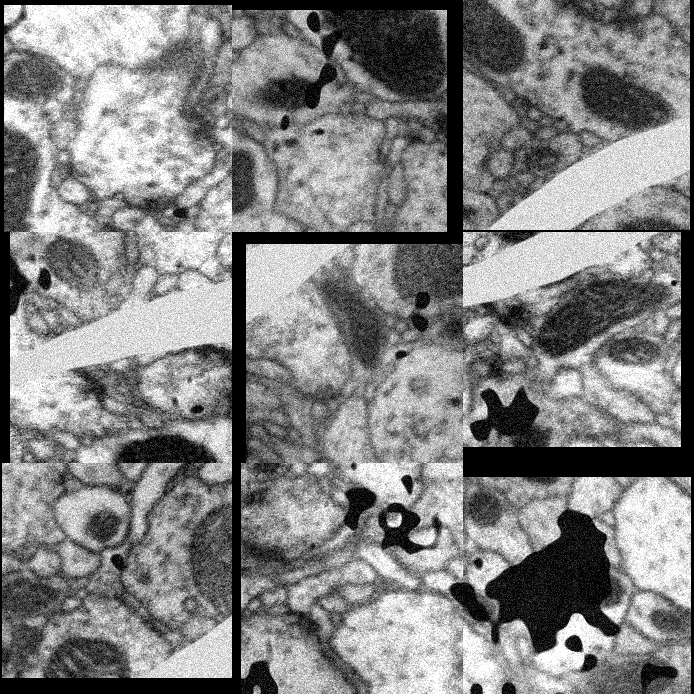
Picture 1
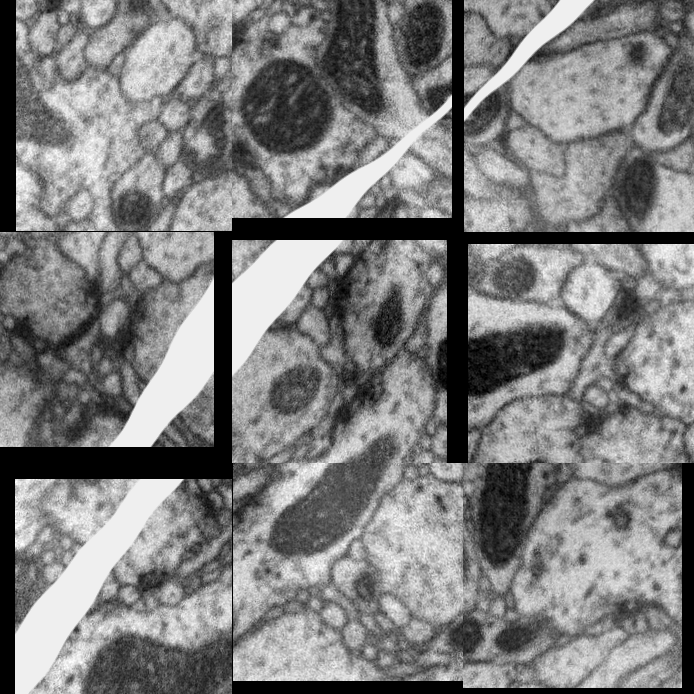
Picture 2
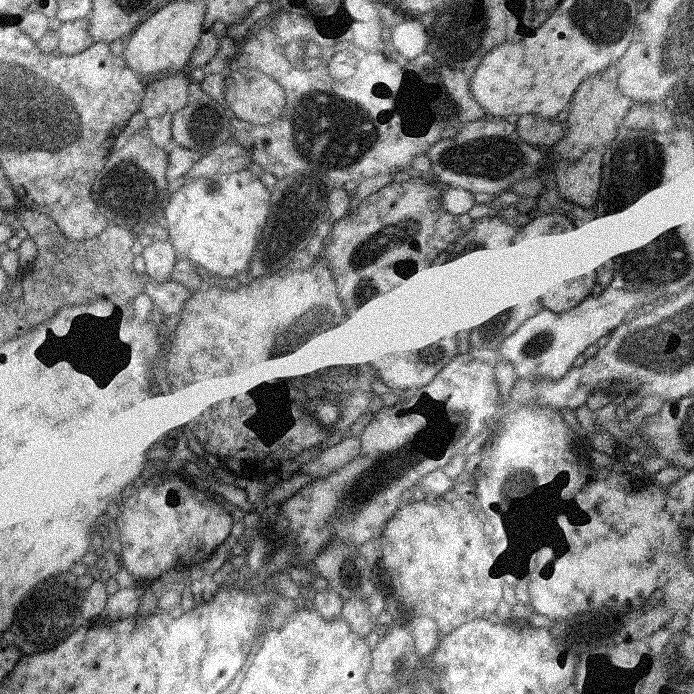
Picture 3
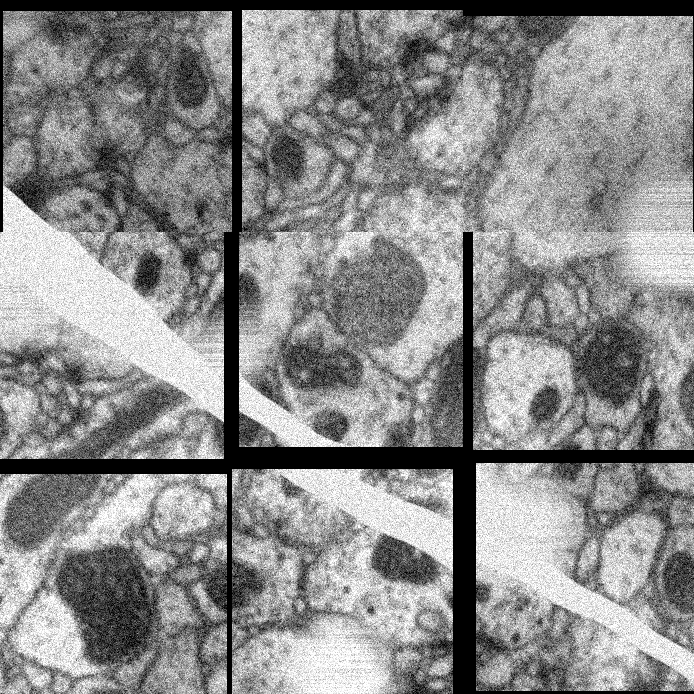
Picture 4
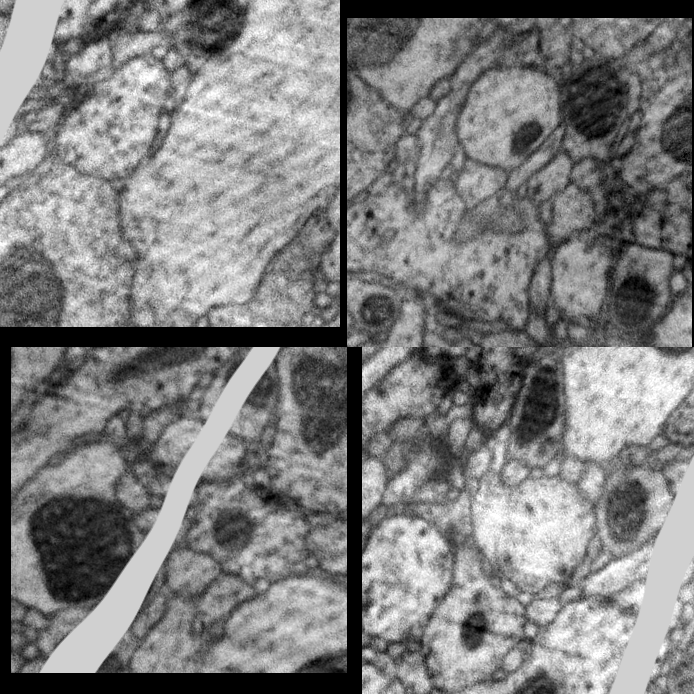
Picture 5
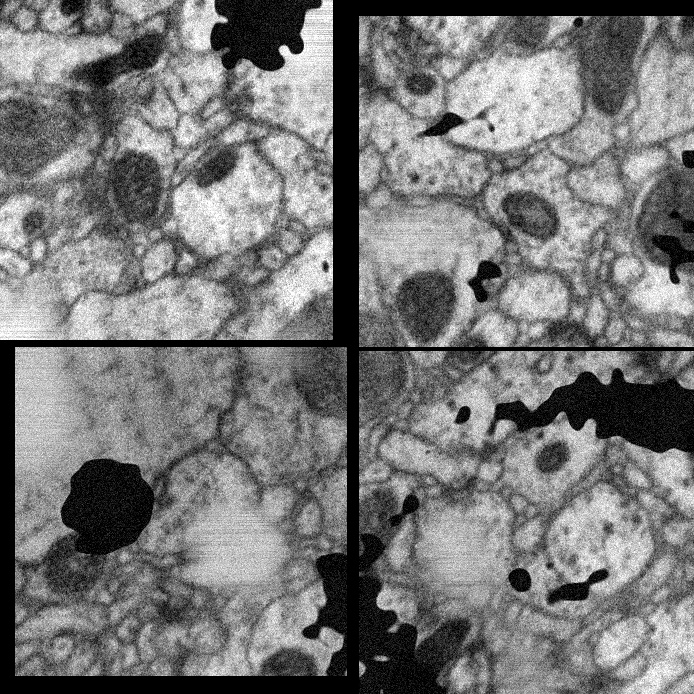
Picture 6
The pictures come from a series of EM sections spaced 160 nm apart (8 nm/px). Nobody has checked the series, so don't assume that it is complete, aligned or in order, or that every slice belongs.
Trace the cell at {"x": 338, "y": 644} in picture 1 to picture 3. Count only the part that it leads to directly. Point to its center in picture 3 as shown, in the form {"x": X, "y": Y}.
{"x": 215, "y": 224}

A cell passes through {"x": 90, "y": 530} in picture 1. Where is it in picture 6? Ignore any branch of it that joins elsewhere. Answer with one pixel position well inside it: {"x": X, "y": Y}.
{"x": 209, "y": 13}

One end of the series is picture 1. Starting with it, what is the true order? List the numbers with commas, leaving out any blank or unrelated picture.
1, 2, 3, 4, 5, 6

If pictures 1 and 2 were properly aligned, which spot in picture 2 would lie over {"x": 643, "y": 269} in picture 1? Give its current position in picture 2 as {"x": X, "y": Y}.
{"x": 322, "y": 17}

